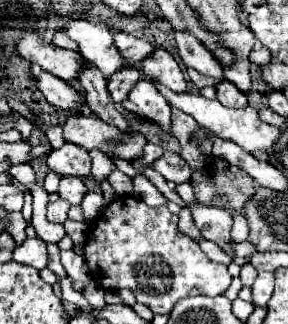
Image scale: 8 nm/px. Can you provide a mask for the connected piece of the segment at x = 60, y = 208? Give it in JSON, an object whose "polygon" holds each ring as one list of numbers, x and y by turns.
{"polygon":[[63,200,49,202,49,206,47,206,47,220,55,222,55,224,63,224,67,220,67,210,69,210,69,204,63,202]]}

